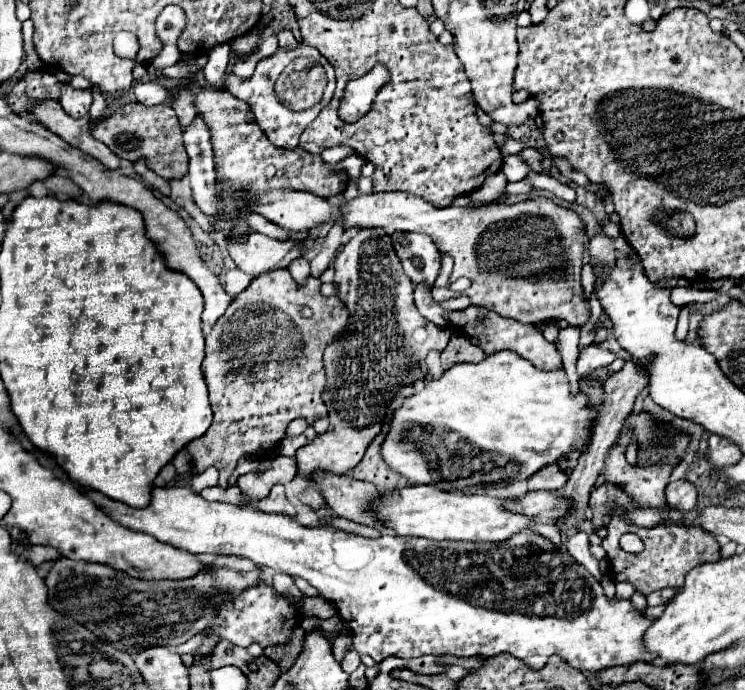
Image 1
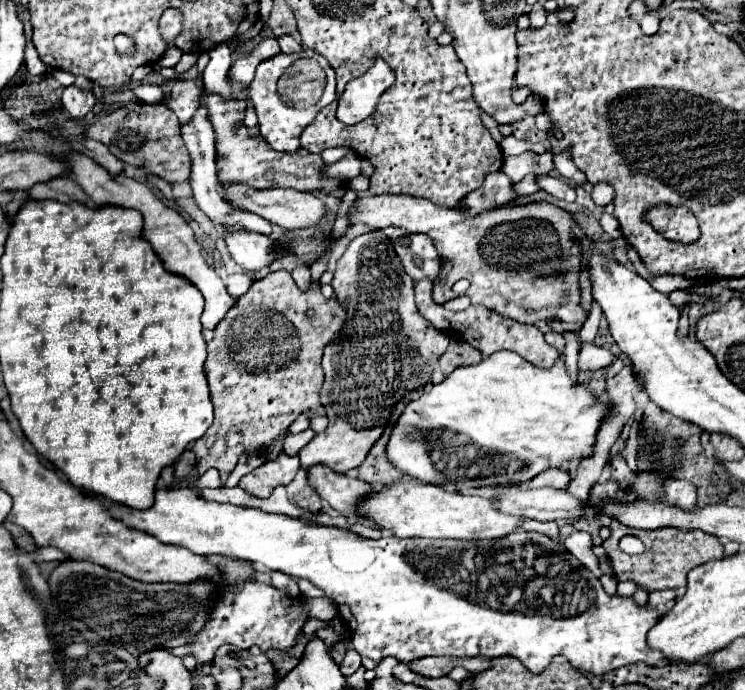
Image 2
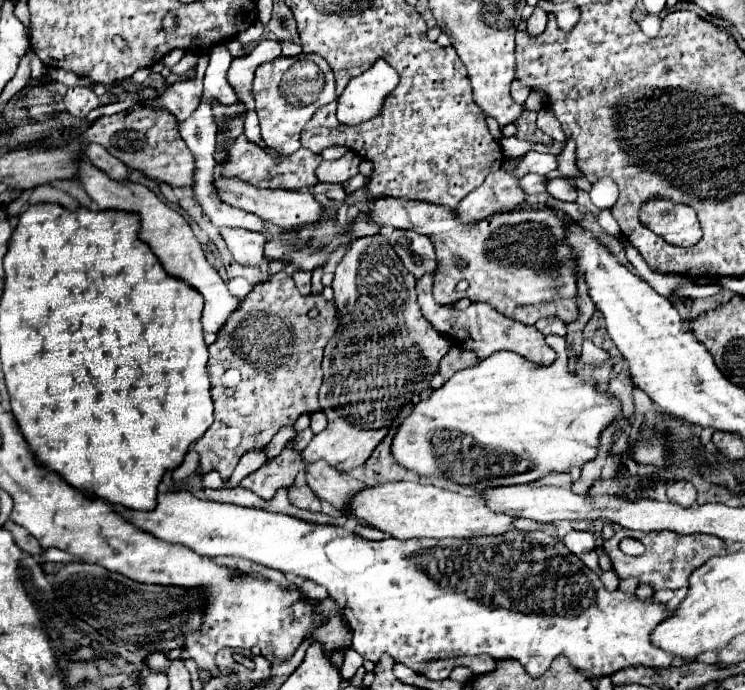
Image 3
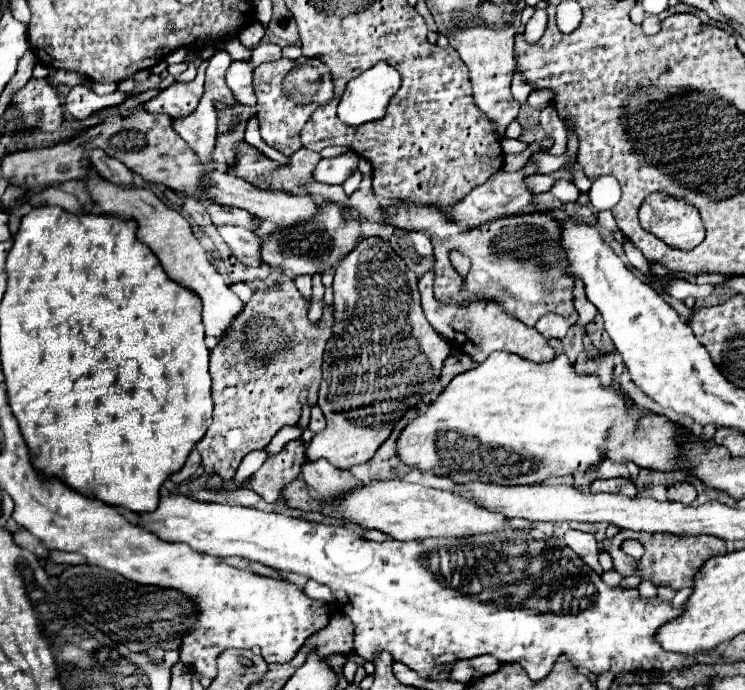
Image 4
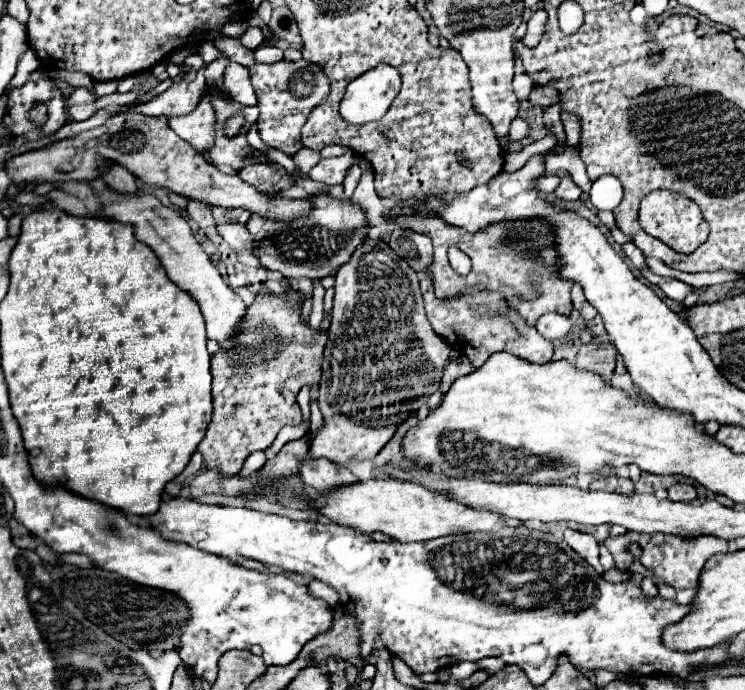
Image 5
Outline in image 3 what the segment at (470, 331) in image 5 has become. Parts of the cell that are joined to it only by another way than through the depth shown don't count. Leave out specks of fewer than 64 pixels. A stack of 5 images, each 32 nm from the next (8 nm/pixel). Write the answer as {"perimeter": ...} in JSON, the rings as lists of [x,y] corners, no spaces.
{"perimeter":[[[432,276],[420,278],[418,284],[416,284],[416,292],[418,292],[418,304],[420,304],[420,310],[422,310],[422,316],[440,334],[446,334],[452,342],[474,350],[480,360],[488,358],[492,352],[498,352],[498,350],[516,352],[516,354],[524,356],[526,360],[540,364],[540,366],[550,366],[556,360],[556,352],[544,342],[544,334],[540,330],[536,330],[536,326],[528,326],[528,324],[516,322],[512,318],[506,318],[500,312],[496,312],[494,308],[490,308],[488,304],[470,304],[462,312],[452,310],[448,306],[440,306],[432,298]]]}

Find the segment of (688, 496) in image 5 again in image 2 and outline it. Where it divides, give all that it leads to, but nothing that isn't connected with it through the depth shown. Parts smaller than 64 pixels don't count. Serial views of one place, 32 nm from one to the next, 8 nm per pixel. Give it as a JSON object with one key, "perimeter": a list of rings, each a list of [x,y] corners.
{"perimeter":[[[672,478],[664,486],[666,502],[670,506],[678,506],[682,510],[692,510],[696,506],[696,486],[688,480]]]}

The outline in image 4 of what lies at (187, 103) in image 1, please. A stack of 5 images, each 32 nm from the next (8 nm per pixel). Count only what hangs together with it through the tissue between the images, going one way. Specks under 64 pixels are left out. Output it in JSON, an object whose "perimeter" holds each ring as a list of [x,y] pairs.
{"perimeter":[[[202,60],[202,64],[198,66],[198,74],[192,82],[174,82],[170,88],[162,90],[156,98],[144,102],[142,108],[152,110],[152,112],[170,114],[172,118],[190,116],[196,110],[196,106],[202,98],[202,84],[204,84],[206,64],[208,64],[208,60]]]}

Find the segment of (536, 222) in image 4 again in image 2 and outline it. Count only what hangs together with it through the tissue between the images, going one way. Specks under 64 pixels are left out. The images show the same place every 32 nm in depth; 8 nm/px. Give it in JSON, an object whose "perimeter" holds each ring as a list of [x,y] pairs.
{"perimeter":[[[362,194],[348,212],[348,224],[366,224],[370,228],[392,226],[428,234],[440,258],[450,258],[454,264],[446,284],[434,286],[434,300],[438,304],[456,298],[452,284],[460,278],[468,278],[470,288],[466,296],[472,304],[482,304],[522,324],[536,324],[540,320],[584,324],[588,318],[580,302],[578,284],[582,248],[576,240],[580,240],[580,224],[574,214],[546,200],[498,206],[470,216],[466,208],[442,208],[408,194]]]}

